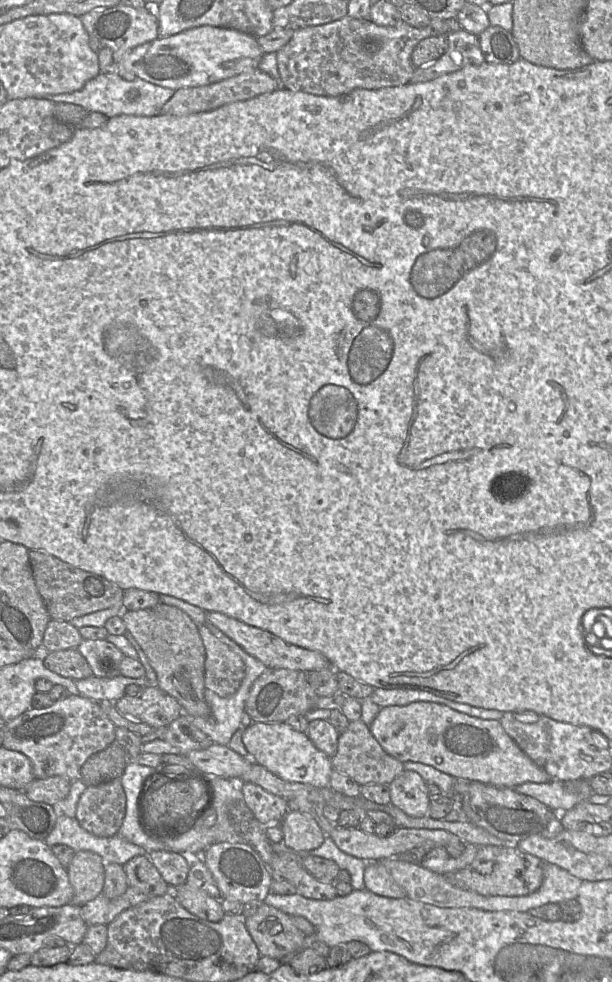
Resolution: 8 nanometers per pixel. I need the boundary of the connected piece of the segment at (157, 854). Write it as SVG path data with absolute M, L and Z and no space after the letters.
M159 850L148 852L148 858L172 888L186 883L191 865L188 854Z

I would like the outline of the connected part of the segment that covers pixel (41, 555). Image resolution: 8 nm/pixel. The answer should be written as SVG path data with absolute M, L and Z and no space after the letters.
M28 551L36 587L51 619L69 622L86 614L122 604L124 590L108 579L77 568L44 551Z

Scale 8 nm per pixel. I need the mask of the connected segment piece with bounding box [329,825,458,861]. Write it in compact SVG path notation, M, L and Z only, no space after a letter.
M337 825L330 833L336 846L343 852L365 861L379 861L396 856L404 856L416 847L432 848L434 844L445 845L458 836L443 829L399 827L392 836L380 837L375 833L366 833L359 827L343 827Z

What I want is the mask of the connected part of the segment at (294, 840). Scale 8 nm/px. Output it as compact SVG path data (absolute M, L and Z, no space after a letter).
M288 811L282 819L283 842L291 852L310 851L320 847L324 832L307 813Z

